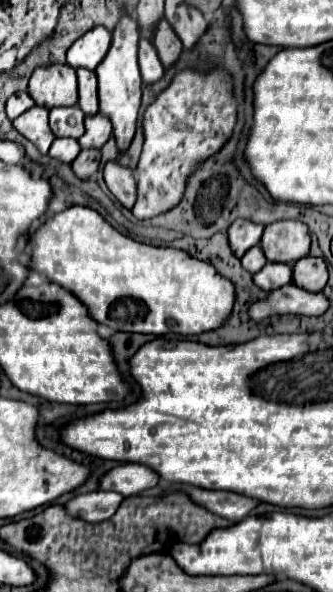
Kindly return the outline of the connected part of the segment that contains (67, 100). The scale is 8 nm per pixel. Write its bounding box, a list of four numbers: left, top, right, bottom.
[29,65,77,109]

